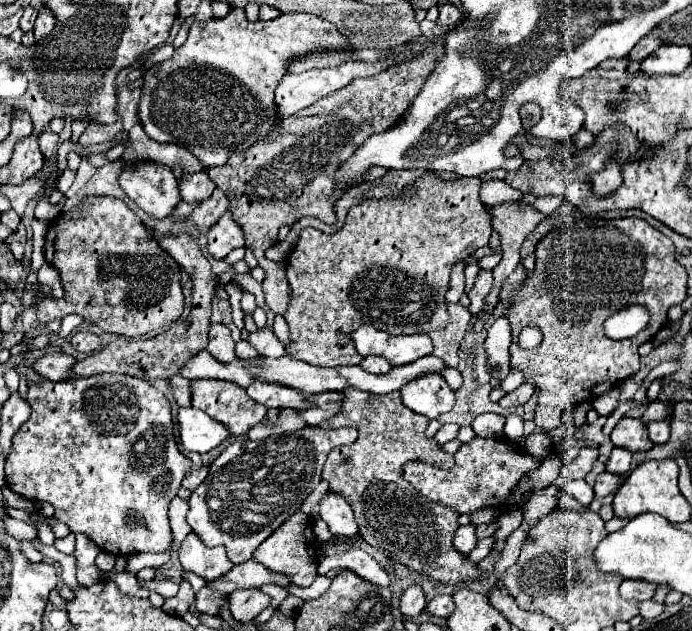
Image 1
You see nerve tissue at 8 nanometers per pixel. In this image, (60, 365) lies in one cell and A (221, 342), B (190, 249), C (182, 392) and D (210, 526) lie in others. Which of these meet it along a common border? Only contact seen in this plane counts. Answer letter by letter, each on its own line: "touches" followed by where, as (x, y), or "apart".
A: apart
B: touches (72, 368)
C: apart
D: apart

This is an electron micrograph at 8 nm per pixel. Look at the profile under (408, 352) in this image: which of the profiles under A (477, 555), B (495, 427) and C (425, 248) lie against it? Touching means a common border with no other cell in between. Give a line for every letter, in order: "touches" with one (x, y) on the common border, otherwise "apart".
A: apart
B: apart
C: touches (380, 330)

